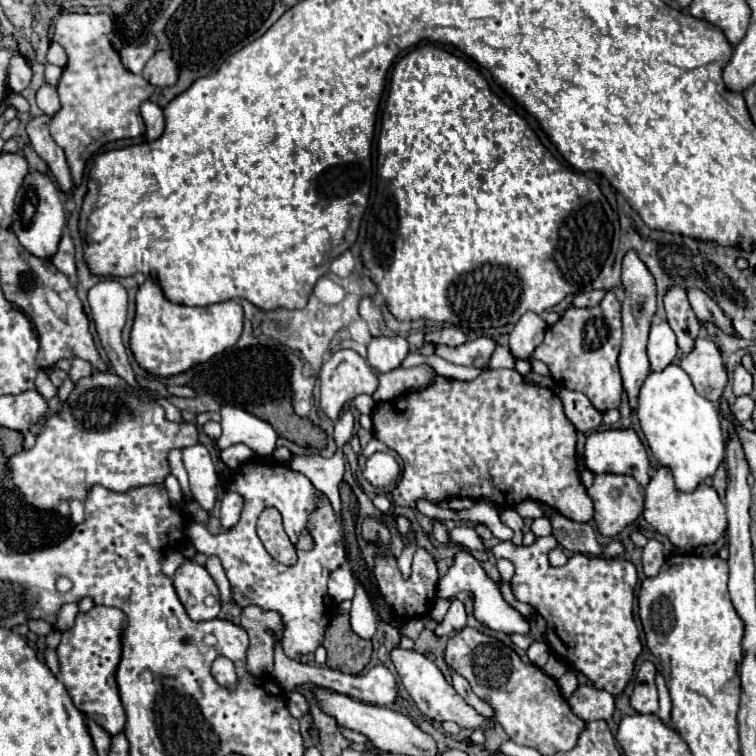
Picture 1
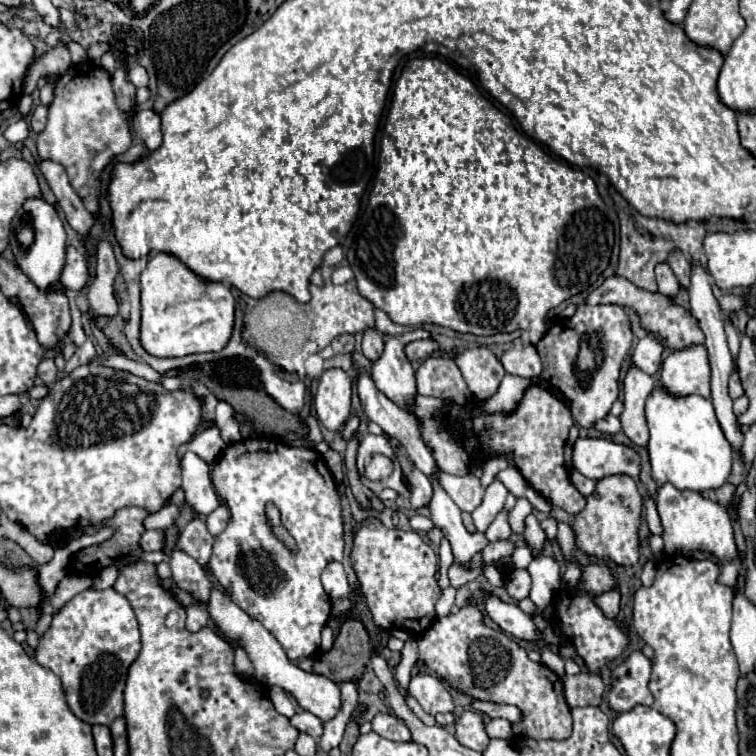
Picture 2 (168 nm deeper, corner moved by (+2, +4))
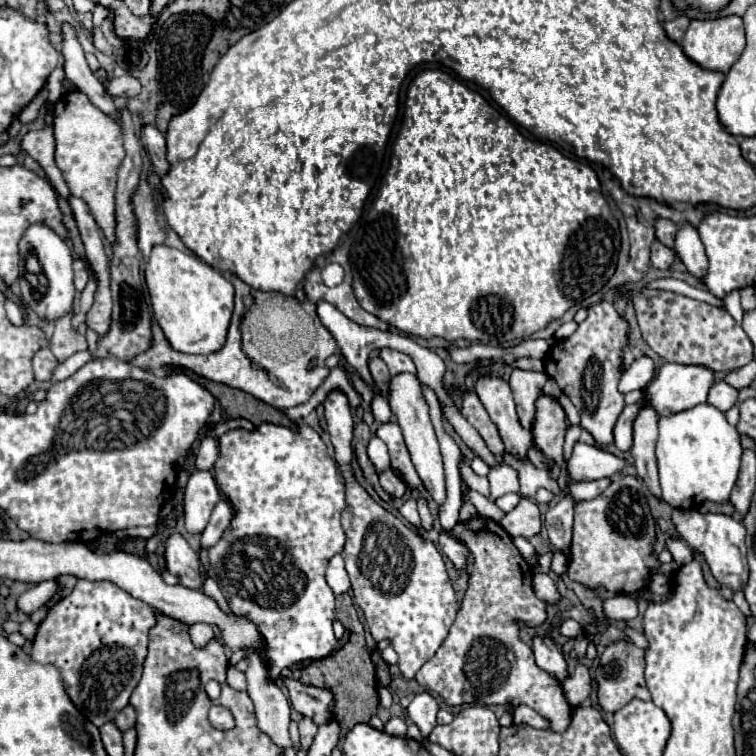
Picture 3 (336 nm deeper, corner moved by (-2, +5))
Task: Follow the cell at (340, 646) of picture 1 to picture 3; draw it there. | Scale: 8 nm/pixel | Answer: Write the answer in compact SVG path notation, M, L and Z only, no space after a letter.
M343 593L335 599L335 605L337 605L337 619L343 623L343 627L351 629L351 639L341 647L337 649L335 653L331 653L329 657L325 659L317 659L313 661L311 665L307 665L303 669L303 675L301 675L301 681L303 683L311 683L311 685L317 685L317 687L329 687L333 693L335 693L335 707L333 707L333 713L335 713L335 719L341 721L341 733L349 733L357 723L367 723L375 711L377 711L377 705L379 705L379 699L377 699L377 683L375 683L375 667L371 663L371 655L365 647L365 639L363 639L363 625L359 623L359 617L357 617L357 611L355 611L355 605L349 597L349 593Z

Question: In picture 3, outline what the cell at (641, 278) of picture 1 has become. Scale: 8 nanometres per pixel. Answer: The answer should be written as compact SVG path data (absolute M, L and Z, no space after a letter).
M645 403L633 421L631 453L635 457L639 477L645 481L645 485L653 495L661 497L657 463L655 463L655 445L657 445L657 411L649 403Z

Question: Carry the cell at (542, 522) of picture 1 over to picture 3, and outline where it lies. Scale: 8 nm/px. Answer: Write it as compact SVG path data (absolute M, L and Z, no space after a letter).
M565 495L553 507L549 507L545 515L545 527L549 533L549 541L557 549L567 549L572 541L573 532L573 497Z

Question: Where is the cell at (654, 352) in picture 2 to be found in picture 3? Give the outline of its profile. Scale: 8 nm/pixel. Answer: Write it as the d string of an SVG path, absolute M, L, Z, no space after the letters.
M641 355L623 371L619 391L629 393L633 389L645 389L653 379L653 375L655 375L655 361L647 355Z

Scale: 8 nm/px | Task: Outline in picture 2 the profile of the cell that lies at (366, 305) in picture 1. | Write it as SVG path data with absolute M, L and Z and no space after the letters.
M375 328L365 330L365 336L363 336L363 354L371 362L375 362L377 356L381 356L381 352L383 352L383 336Z

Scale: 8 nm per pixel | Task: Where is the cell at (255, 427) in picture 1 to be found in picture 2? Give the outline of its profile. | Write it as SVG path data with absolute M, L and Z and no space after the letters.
M207 428L203 432L199 432L189 444L187 448L191 452L195 452L197 456L201 456L201 460L205 460L207 464L215 464L225 448L225 442L221 440L219 428Z

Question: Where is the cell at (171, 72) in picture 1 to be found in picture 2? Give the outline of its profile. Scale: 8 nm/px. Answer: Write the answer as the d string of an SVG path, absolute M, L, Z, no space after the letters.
M135 64L135 66L127 72L127 80L129 80L131 84L135 84L135 88L143 88L143 86L147 86L149 76L147 76L147 72L145 72L143 66Z

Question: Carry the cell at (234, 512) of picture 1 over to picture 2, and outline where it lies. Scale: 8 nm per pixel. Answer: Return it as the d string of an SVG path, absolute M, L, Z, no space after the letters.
M223 504L205 518L207 530L209 530L213 536L217 536L219 532L223 532L225 526L227 526L227 522L229 522L229 510L227 510L227 506L223 506Z

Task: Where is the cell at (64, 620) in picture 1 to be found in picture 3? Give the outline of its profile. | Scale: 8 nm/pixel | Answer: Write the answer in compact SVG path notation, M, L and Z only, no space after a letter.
M49 579L49 581L41 581L37 583L33 589L25 591L19 601L17 601L17 607L25 613L35 613L37 609L41 609L57 591L61 591L63 585L59 585L55 579Z

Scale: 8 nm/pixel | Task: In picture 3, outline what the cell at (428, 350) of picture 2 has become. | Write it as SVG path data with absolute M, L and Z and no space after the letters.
M385 347L385 349L379 351L379 355L381 355L381 359L385 359L391 375L397 375L397 373L403 373L403 371L409 371L409 373L417 371L413 359L409 355L405 355L405 353L401 353L401 351Z

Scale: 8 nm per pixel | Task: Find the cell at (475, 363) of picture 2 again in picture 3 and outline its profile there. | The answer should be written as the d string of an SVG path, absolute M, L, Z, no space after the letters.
M493 371L481 373L475 381L475 393L479 395L493 423L497 423L505 449L519 457L525 457L527 451L533 447L533 437L531 431L525 431L517 419L509 383Z

